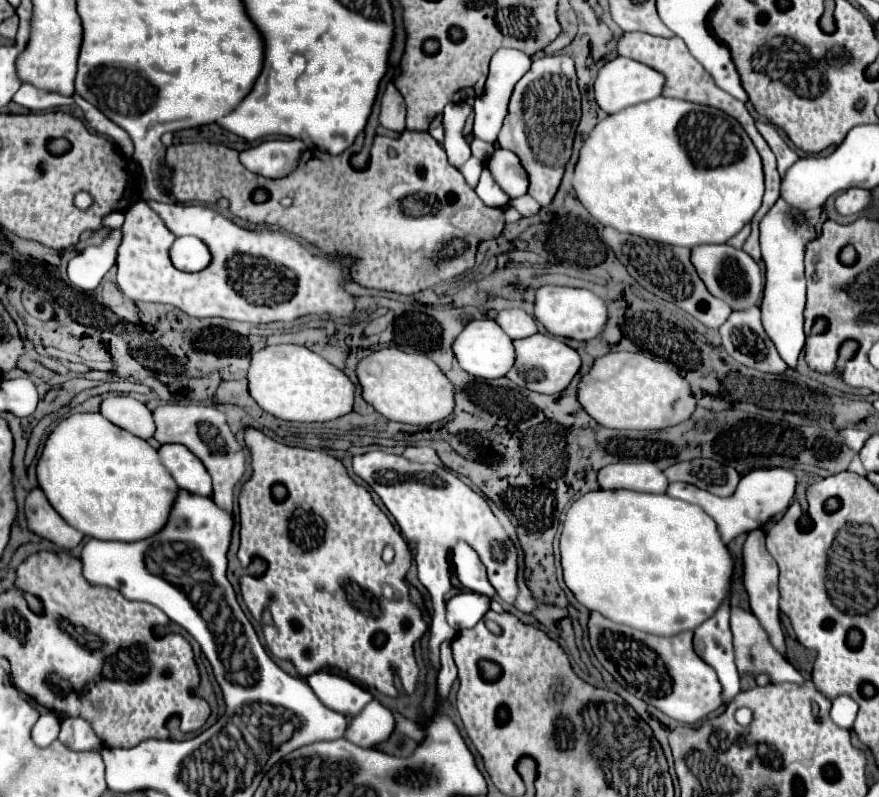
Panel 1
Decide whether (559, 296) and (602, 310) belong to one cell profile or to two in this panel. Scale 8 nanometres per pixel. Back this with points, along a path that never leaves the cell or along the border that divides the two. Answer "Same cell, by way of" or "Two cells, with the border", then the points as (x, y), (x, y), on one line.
Same cell, by way of (581, 303)

